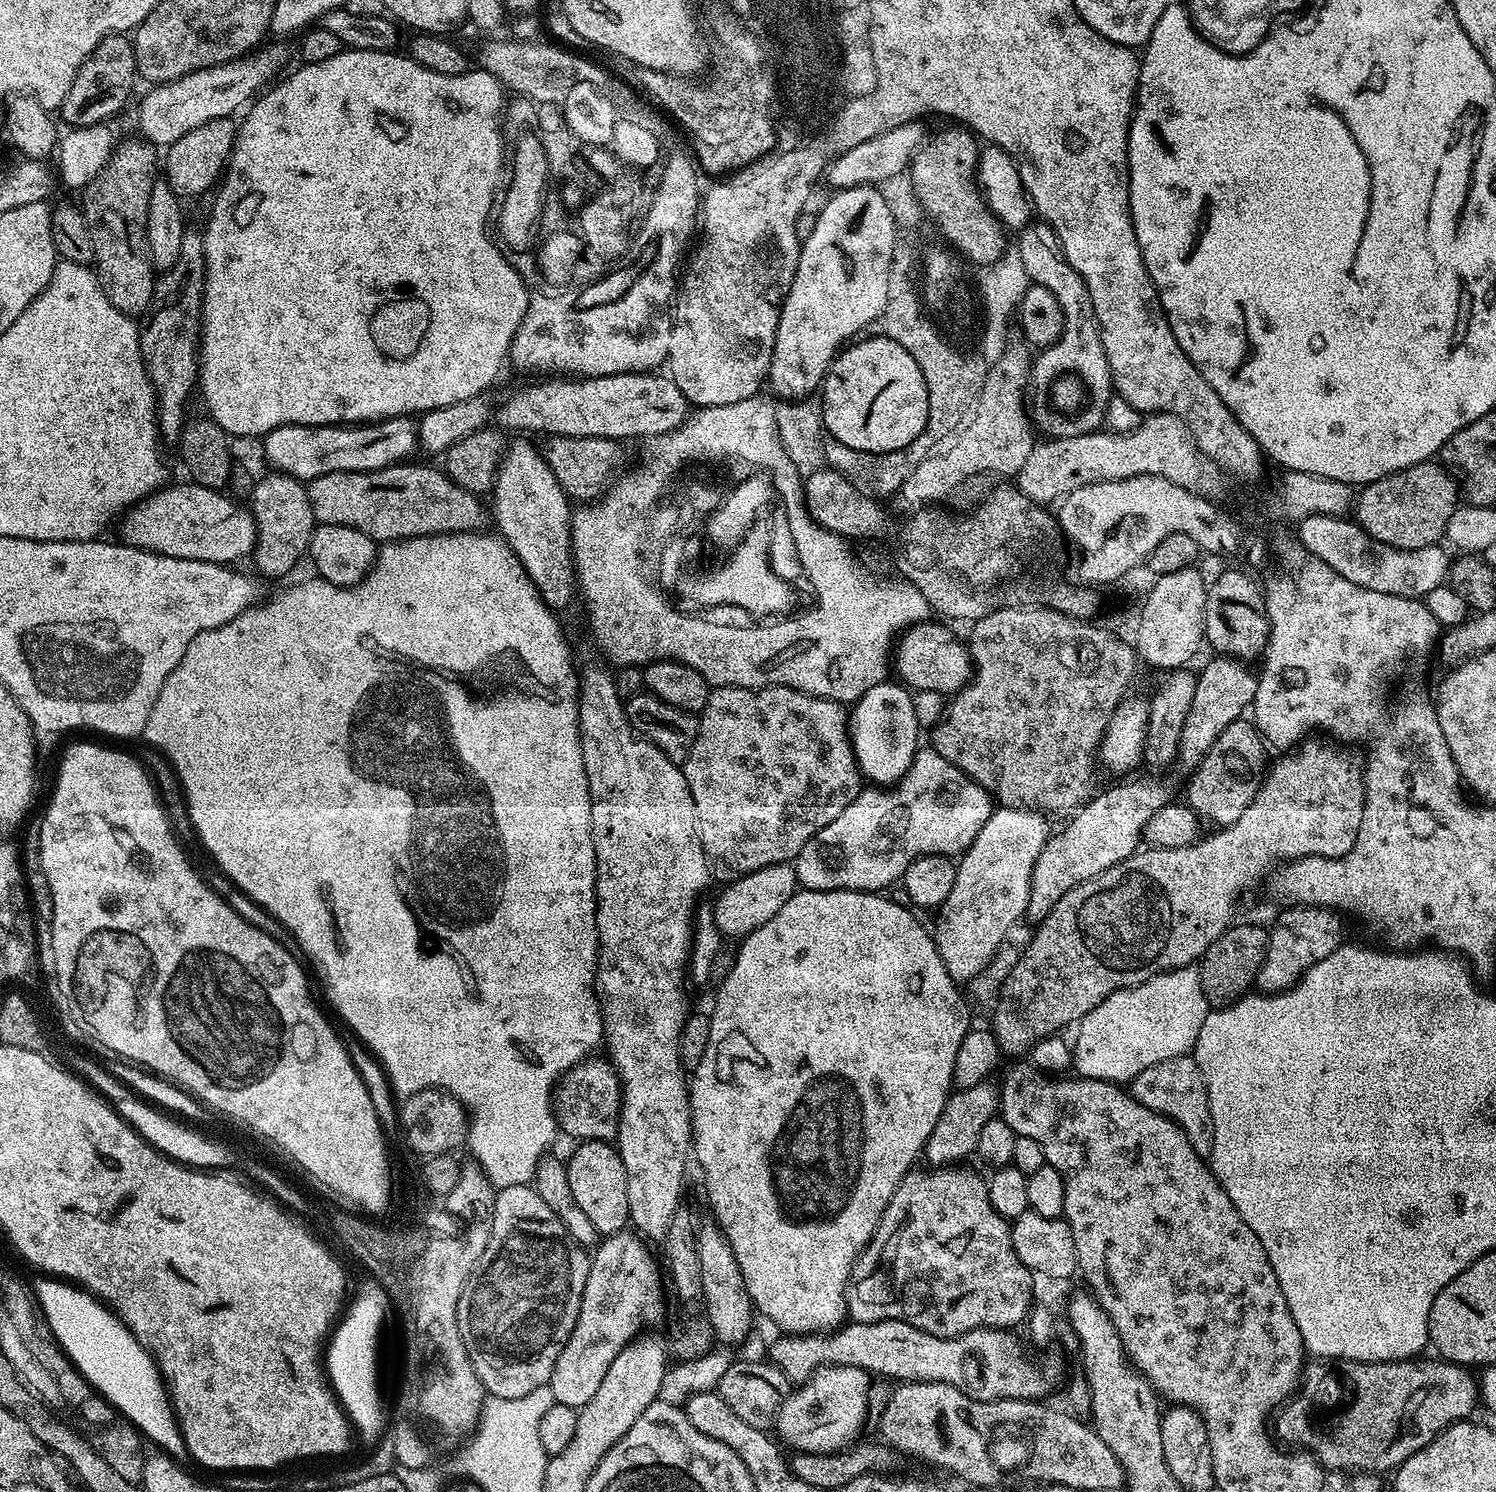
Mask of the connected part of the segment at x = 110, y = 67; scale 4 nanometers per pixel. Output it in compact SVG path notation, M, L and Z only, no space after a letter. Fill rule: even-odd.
M124 34L104 36L102 42L98 42L98 46L94 46L94 50L82 62L74 78L74 86L70 86L59 106L59 115L64 115L65 122L73 129L111 121L127 106L136 80L136 55L131 39Z

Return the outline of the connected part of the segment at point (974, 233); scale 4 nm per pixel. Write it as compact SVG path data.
M963 126L952 127L956 128L944 128L941 132L934 133L933 136L931 133L920 145L910 165L914 194L917 196L917 201L925 217L936 223L937 230L953 244L948 243L965 261L974 260L978 266L992 264L1005 256L1004 235L1006 235L1006 229L988 211L981 189L978 187L976 175L980 163L980 148L977 137Z

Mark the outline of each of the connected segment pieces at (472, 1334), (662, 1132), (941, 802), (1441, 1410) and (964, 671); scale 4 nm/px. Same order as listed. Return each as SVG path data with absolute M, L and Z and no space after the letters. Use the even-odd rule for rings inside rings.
M515 1184L496 1192L490 1242L468 1279L472 1288L462 1292L464 1300L459 1298L456 1308L458 1334L464 1332L462 1342L469 1362L489 1397L526 1398L551 1381L558 1354L578 1322L589 1263L589 1253L573 1242L558 1214L546 1206L532 1184Z
M601 664L590 665L585 672L583 669L580 676L580 745L582 746L582 762L590 790L592 837L596 847L596 925L600 935L600 962L596 966L596 990L600 998L600 1012L604 1015L603 1047L608 1048L607 1059L619 1074L620 1087L624 1090L624 1098L620 1102L620 1133L616 1140L622 1158L622 1166L626 1166L628 1218L631 1227L645 1241L663 1242L668 1237L670 1222L674 1218L674 1214L682 1208L680 1195L684 1192L684 1171L688 1168L688 1160L690 1164L690 1153L694 1148L692 1107L688 1104L690 1084L686 1079L686 1069L680 1063L680 1031L684 1021L690 1015L688 1000L684 997L684 976L686 980L686 969L690 964L690 953L694 939L694 917L698 911L698 905L701 903L701 901L699 902L700 895L708 888L710 865L698 834L694 798L690 794L690 786L684 777L683 767L675 764L670 758L666 758L666 754L662 754L662 750L658 750L658 746L637 737L635 730L626 718L625 701L618 694L613 669Z
M931 746L924 747L921 747L917 751L915 758L912 760L910 770L906 770L906 774L898 783L888 787L865 787L854 798L854 802L850 802L850 806L846 806L846 810L842 810L842 814L838 814L838 818L834 822L830 822L830 826L822 826L822 830L818 830L818 834L814 834L810 838L810 842L806 842L806 846L802 846L802 850L796 855L794 861L797 882L801 889L810 892L875 892L880 894L893 887L903 877L904 871L919 856L947 856L949 858L956 858L972 845L974 838L978 838L978 830L982 830L982 826L986 826L986 822L994 811L992 796L982 785L975 784L965 772L958 770L950 762L946 762L946 758L942 758L942 754L938 754L935 748Z
M1320 1358L1309 1363L1301 1375L1299 1388L1275 1413L1275 1439L1285 1440L1280 1442L1315 1456L1316 1461L1329 1473L1391 1473L1402 1462L1406 1462L1406 1458L1438 1438L1438 1434L1442 1434L1450 1425L1469 1419L1473 1415L1471 1412L1476 1406L1478 1408L1478 1380L1475 1375L1472 1377L1468 1373L1471 1371L1467 1367L1441 1362L1439 1359L1423 1360L1367 1364L1361 1360L1330 1361Z
M947 623L914 624L900 633L894 644L894 672L909 689L920 692L937 692L943 698L951 697L968 684L974 671L967 643L947 628Z

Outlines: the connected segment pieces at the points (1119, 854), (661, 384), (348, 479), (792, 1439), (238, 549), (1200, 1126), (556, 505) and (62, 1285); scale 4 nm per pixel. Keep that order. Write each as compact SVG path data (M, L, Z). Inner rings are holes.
M1132 780L1129 784L1120 784L1117 788L1108 788L1105 792L1097 791L1095 795L1093 795L1092 799L1088 801L1087 804L1083 805L1073 815L1072 821L1069 822L1068 825L1065 826L1064 829L1061 830L1060 833L1049 835L1048 840L1042 846L1042 854L1038 854L1038 862L1034 862L1034 874L1030 878L1030 898L1028 899L1028 911L1027 915L1029 917L1033 916L1036 922L1045 920L1046 917L1050 914L1050 910L1054 910L1054 906L1058 902L1058 898L1062 898L1062 894L1066 894L1071 888L1074 886L1078 886L1079 884L1085 884L1090 878L1094 878L1098 874L1102 874L1106 870L1110 870L1110 866L1114 866L1118 862L1122 862L1126 858L1130 858L1132 855L1136 853L1136 851L1141 847L1142 837L1144 834L1144 827L1146 826L1146 822L1150 822L1150 818L1154 818L1154 814L1158 810L1162 810L1167 806L1170 802L1170 796L1168 796L1168 788L1164 784L1159 784L1156 780Z
M623 372L613 376L550 378L546 384L524 388L513 400L497 407L494 420L512 432L545 432L545 437L585 436L629 442L635 436L655 438L672 432L690 415L688 399L678 390L671 375Z
M405 462L384 468L380 472L335 472L322 474L322 478L307 481L310 506L317 521L334 526L350 526L362 530L370 539L377 542L409 540L415 536L440 536L444 532L475 532L483 529L486 504L479 495L467 492L448 477L447 472L439 467L427 468L424 464Z
M828 1365L815 1369L811 1378L791 1391L783 1401L775 1417L774 1430L777 1437L795 1451L808 1453L839 1453L853 1445L860 1437L868 1416L871 1375L860 1367L838 1367Z
M187 483L176 484L173 488L161 487L128 508L128 517L120 528L123 543L170 558L229 566L243 556L251 557L256 547L256 519L251 511L223 491Z
M1191 1055L1170 1058L1142 1070L1142 1074L1130 1082L1130 1095L1142 1106L1173 1120L1184 1131L1190 1146L1194 1146L1201 1158L1211 1153L1214 1126L1210 1118L1210 1102L1202 1074Z
M516 444L507 449L496 469L496 482L490 493L490 512L496 515L495 531L514 550L522 562L526 574L540 591L540 596L548 603L549 608L561 610L578 596L576 562L572 558L572 513L570 497L558 482L554 470L544 461L544 453L532 444Z
M38 1278L34 1283L34 1299L73 1367L100 1396L113 1405L127 1423L149 1441L152 1439L160 1447L157 1449L177 1461L187 1461L189 1455L188 1447L184 1445L184 1434L152 1353L143 1348L119 1316L91 1292L59 1278Z

